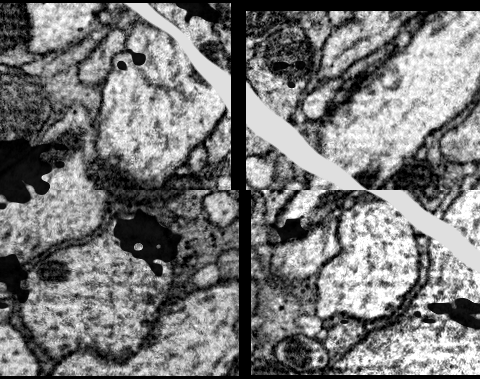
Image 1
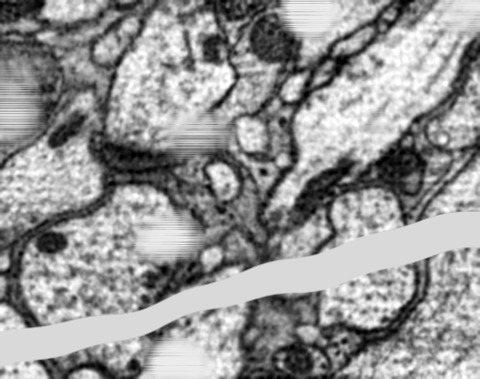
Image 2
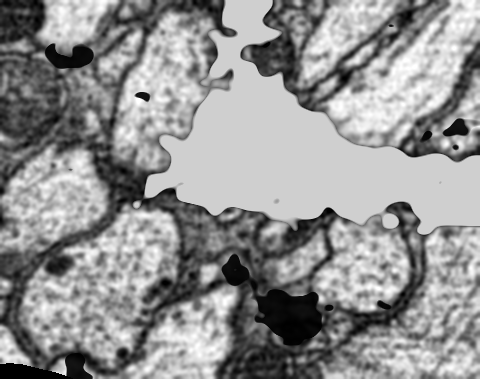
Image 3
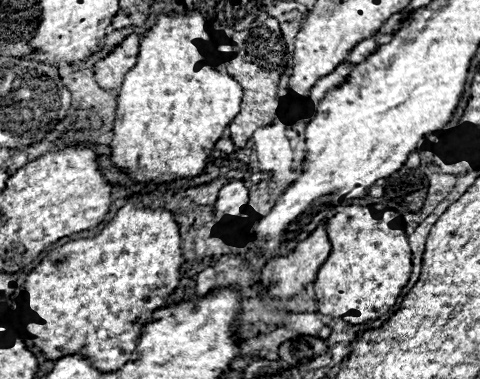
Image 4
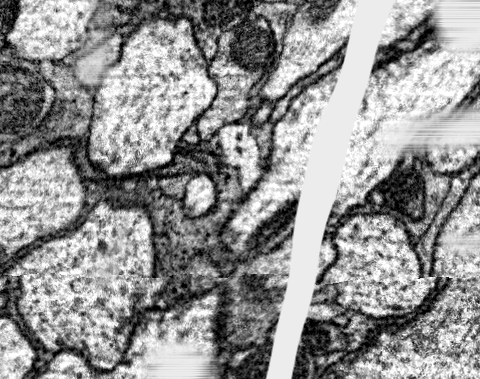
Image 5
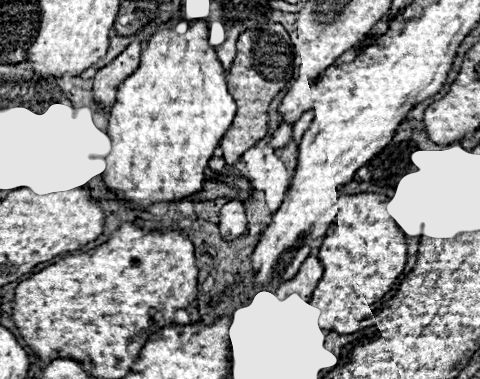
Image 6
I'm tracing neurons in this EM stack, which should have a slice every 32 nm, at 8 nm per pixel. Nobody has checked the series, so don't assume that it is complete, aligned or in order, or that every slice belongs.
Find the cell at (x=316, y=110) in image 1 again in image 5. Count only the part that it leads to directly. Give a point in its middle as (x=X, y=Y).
(x=263, y=114)

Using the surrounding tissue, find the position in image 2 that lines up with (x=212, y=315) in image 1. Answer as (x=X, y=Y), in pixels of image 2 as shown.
(x=221, y=326)

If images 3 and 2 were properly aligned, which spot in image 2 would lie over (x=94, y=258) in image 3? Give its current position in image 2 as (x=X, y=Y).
(x=86, y=238)

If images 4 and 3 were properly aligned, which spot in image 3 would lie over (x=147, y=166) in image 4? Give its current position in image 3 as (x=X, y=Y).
(x=141, y=168)

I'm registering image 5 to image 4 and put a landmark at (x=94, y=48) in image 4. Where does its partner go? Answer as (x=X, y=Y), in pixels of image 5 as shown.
(x=74, y=43)

